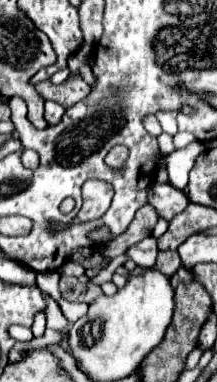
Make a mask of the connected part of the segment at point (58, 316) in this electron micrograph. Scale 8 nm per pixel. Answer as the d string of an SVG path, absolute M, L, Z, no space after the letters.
M44 294L44 298L46 298L46 320L48 320L46 326L48 326L50 330L56 330L56 332L62 334L60 346L62 346L66 352L70 352L70 350L68 350L68 320L64 318L64 314L62 314L60 308L58 308L58 304L56 304L48 294Z

